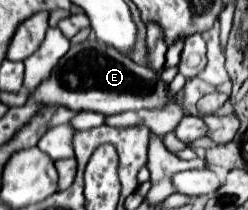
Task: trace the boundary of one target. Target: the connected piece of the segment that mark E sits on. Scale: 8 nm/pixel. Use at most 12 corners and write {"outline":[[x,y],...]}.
{"outline":[[85,40],[31,92],[113,116],[171,102],[161,74]]}

